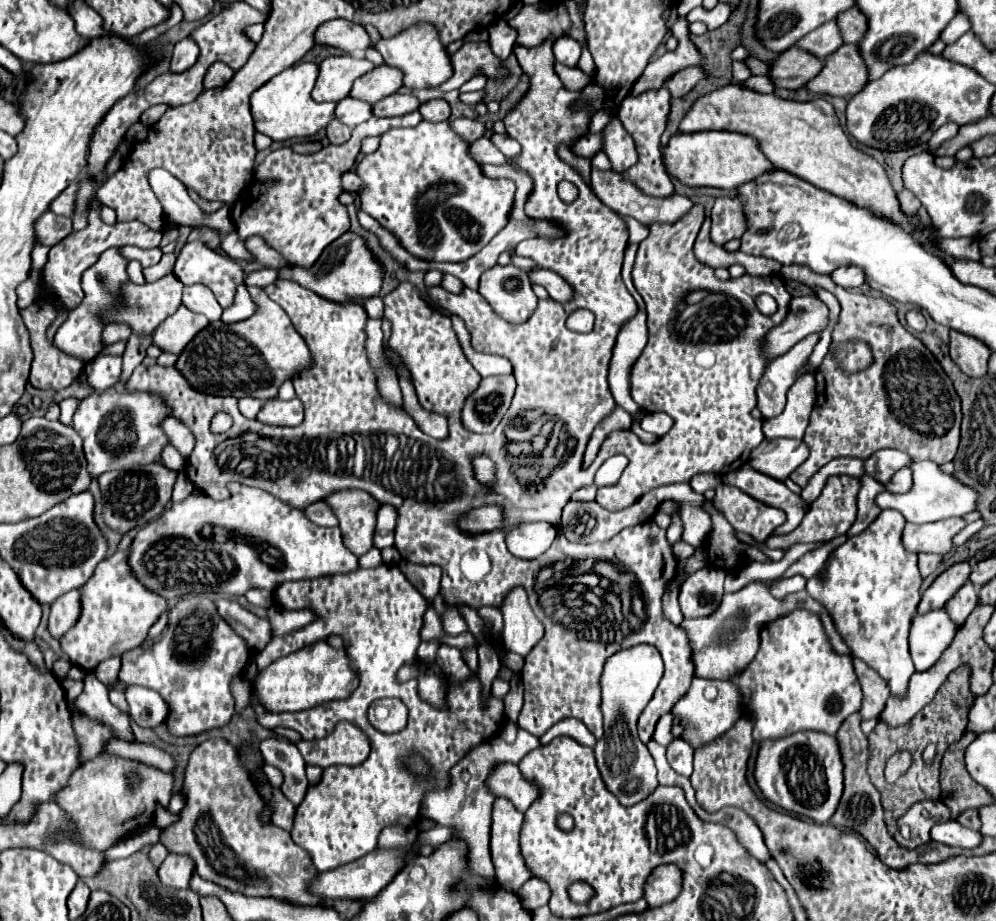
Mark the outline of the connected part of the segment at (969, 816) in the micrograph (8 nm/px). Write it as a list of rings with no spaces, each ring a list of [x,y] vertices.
[[[970,808],[970,810],[964,810],[957,818],[957,821],[972,830],[980,830],[980,818],[978,818],[978,810]]]

